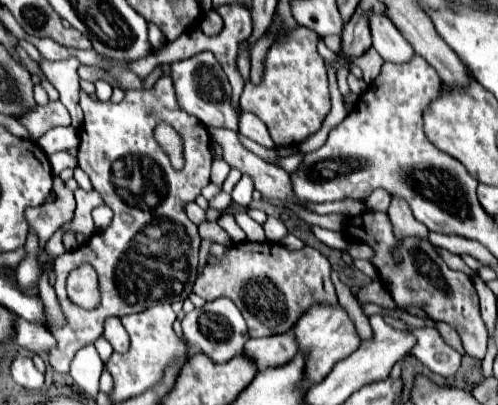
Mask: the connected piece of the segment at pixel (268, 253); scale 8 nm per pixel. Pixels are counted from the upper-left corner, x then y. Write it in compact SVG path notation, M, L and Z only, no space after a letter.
M272 241L234 244L221 264L209 255L195 280L194 293L206 301L216 297L232 299L242 311L250 329L250 337L254 339L290 331L312 305L338 305L336 289L330 281L330 263L320 251L312 247L288 251Z

